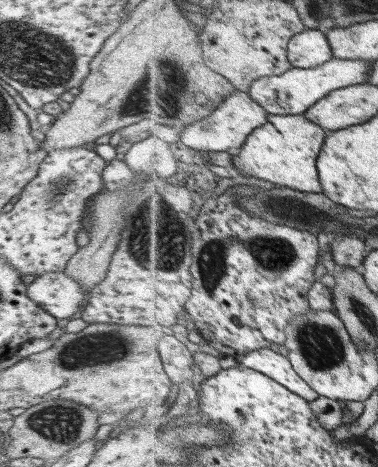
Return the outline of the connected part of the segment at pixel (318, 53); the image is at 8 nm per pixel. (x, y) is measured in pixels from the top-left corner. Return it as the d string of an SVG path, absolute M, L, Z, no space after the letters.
M305 29L293 36L289 43L289 60L293 67L315 68L334 57L327 32L322 29Z

